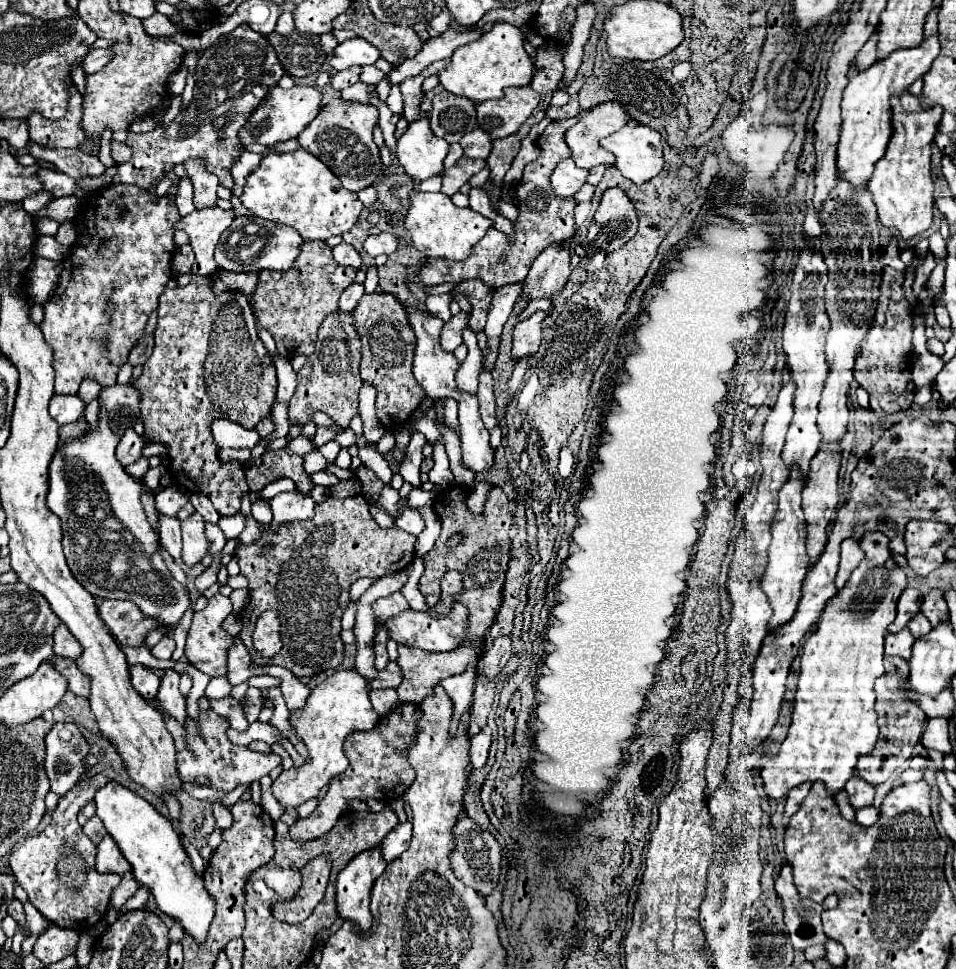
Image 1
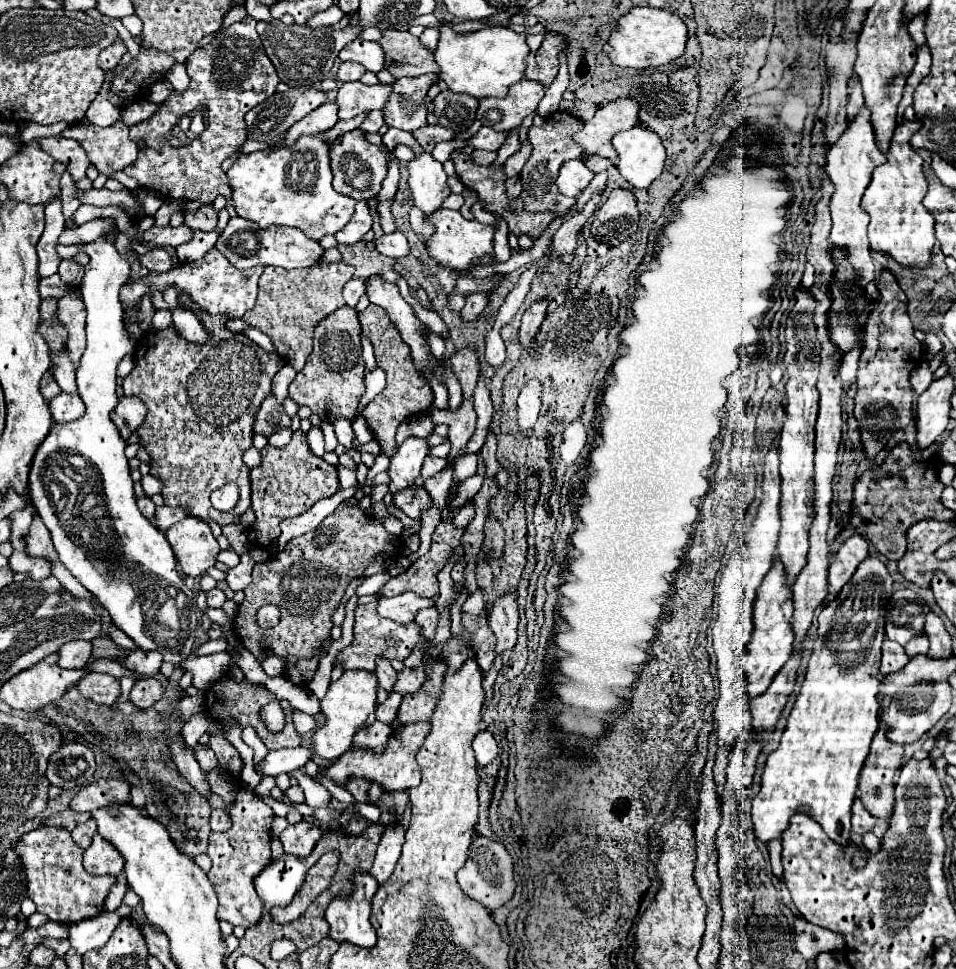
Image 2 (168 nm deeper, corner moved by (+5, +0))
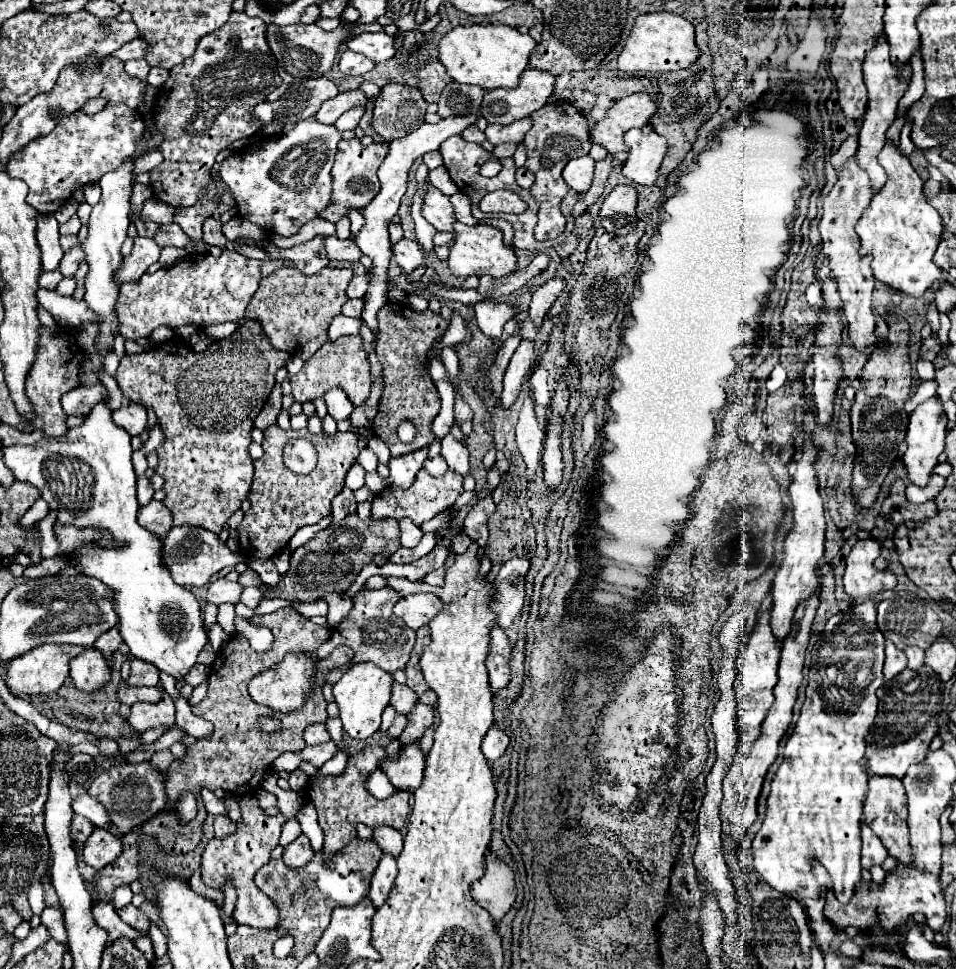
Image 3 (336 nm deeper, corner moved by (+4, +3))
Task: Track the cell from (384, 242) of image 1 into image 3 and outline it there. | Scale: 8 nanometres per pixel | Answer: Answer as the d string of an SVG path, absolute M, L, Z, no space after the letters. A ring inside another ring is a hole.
M399 240L393 246L393 254L395 254L395 262L399 264L399 268L403 268L407 274L411 274L415 268L425 264L425 252L423 248L415 242L415 240Z

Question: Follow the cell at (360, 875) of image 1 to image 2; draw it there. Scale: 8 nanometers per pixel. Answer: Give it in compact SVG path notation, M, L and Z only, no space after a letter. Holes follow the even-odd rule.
M356 871L352 877L352 893L334 897L326 909L326 921L330 923L330 937L336 941L348 941L358 947L372 947L376 943L376 931L370 923L370 903L378 889L378 881L370 873Z

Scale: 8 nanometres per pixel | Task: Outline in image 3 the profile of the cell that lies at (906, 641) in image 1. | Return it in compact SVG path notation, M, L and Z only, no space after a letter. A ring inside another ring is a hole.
M885 642L885 666L883 666L883 674L885 674L885 680L891 680L895 678L901 670L907 668L907 658L901 650L895 648L895 644L891 642Z

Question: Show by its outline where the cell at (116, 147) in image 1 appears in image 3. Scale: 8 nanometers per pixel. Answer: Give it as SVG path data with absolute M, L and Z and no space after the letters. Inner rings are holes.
M107 104L97 114L85 114L81 110L61 114L59 110L55 120L57 124L47 136L31 140L13 152L7 162L7 174L29 186L31 206L39 214L55 214L79 186L99 182L105 172L115 170L115 166L135 150L135 138L145 130L143 116L123 104Z

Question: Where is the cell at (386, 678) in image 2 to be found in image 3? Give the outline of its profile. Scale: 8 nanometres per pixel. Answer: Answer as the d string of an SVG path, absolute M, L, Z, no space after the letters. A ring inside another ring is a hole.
M393 684L393 696L391 696L391 706L399 712L399 714L409 714L415 704L419 702L417 694L409 688L409 686L403 686L403 684Z

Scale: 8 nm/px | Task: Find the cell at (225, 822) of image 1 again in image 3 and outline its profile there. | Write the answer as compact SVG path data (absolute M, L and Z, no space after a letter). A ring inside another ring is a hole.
M215 816L215 836L217 838L235 834L235 830L237 830L237 826L227 816Z

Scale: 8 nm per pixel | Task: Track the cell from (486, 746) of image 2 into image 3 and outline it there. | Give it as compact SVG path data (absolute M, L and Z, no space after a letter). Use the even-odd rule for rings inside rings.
M491 726L487 736L483 738L483 754L485 754L487 762L493 764L497 758L501 758L505 754L507 746L509 746L509 736L503 730L499 730L497 726Z

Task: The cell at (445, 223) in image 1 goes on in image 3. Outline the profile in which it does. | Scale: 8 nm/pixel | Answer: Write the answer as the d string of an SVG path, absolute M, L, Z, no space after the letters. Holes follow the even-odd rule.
M455 222L455 244L451 246L449 254L449 270L453 276L493 276L501 278L517 270L517 254L503 244L503 232L499 228L479 224L479 226L465 226Z

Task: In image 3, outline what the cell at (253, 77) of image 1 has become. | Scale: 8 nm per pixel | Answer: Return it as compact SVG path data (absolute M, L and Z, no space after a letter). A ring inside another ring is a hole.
M231 12L231 18L219 30L199 40L191 58L169 72L171 76L159 90L155 108L155 124L167 134L167 142L161 146L165 160L149 172L157 200L175 208L193 206L201 188L211 182L215 156L227 144L251 138L261 130L253 108L283 84L265 32L267 26L261 18Z

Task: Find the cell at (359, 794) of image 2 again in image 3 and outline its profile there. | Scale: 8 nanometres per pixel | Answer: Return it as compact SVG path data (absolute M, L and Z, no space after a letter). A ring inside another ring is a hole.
M367 746L361 752L353 754L349 758L347 770L341 776L325 776L323 780L309 780L305 784L305 796L315 806L319 814L319 824L325 832L325 844L323 844L323 858L331 858L331 854L337 854L349 840L357 834L357 824L367 824L369 828L375 826L391 826L401 830L409 816L409 792L397 792L387 800L377 800L365 790L367 774L371 774L377 768L377 762L385 756L381 746Z

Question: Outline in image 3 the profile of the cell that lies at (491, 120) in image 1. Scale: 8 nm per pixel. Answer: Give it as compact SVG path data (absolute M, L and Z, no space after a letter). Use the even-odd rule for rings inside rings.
M527 68L517 88L489 90L481 104L481 116L489 124L511 124L543 108L553 94L555 76Z

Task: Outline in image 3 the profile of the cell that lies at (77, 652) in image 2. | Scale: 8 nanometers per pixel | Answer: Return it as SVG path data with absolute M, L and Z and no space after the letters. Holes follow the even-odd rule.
M85 648L83 654L71 660L71 680L81 692L95 692L109 682L111 670L105 664L101 652L95 648Z

